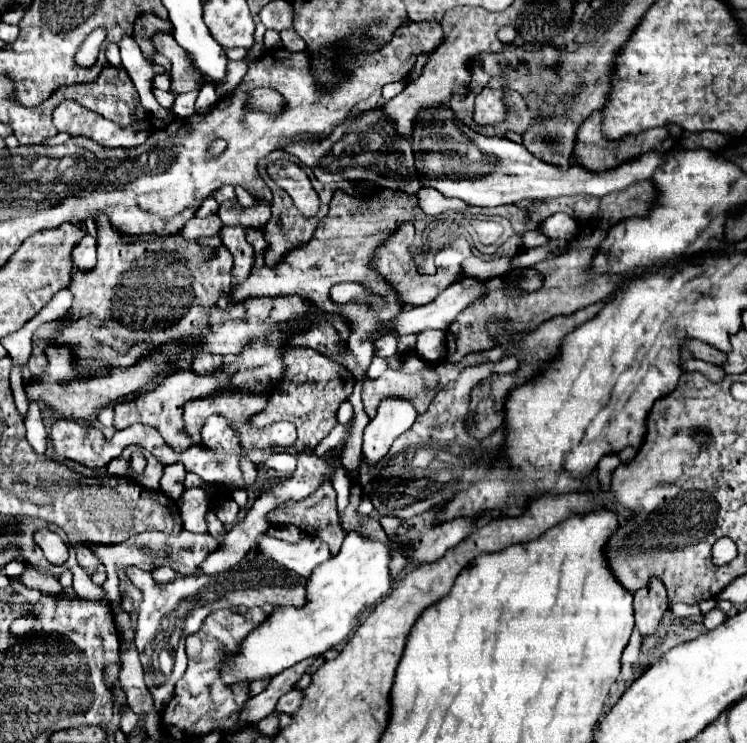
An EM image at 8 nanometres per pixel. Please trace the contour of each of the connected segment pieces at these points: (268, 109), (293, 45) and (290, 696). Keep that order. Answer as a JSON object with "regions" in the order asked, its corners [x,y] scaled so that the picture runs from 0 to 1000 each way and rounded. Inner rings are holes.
{"regions":[[[[359,118],[337,121],[329,135],[332,148],[348,148],[361,156],[372,156],[380,143],[383,143],[383,135],[378,129],[372,129],[369,121],[359,121]]],[[[383,38],[383,40],[378,40],[375,48],[378,48],[378,59],[380,59],[380,65],[388,67],[388,70],[404,70],[404,67],[410,65],[407,54],[396,46],[394,38]]],[[[388,929],[388,931],[383,931],[383,934],[372,942],[369,958],[375,958],[375,961],[391,961],[396,953],[402,953],[404,942],[407,942],[407,937],[404,937],[402,929]]]]}

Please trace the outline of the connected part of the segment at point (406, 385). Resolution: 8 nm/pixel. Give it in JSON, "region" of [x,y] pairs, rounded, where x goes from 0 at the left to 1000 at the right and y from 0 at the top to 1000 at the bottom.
{"region":[[[519,495],[513,506],[502,513],[490,511],[485,525],[487,553],[499,564],[505,549],[514,536],[541,536],[549,538],[560,557],[568,557],[581,536],[584,525],[570,522],[568,511],[541,503],[538,498]]]}

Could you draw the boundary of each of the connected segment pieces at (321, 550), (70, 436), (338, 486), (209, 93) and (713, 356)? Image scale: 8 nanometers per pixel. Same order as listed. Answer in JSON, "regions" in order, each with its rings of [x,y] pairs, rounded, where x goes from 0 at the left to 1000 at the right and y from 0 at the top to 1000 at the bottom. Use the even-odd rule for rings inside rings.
{"regions":[[[[353,719],[345,729],[345,746],[369,754],[372,759],[383,762],[386,767],[399,770],[407,778],[415,775],[415,770],[426,759],[444,751],[439,732],[423,721],[410,721],[402,729],[388,732],[388,729],[369,727],[369,724],[361,724],[359,719]]],[[[78,563],[70,576],[67,576],[67,598],[75,608],[75,614],[80,614],[83,619],[94,619],[94,622],[104,622],[112,624],[118,630],[139,630],[145,627],[153,616],[158,616],[161,606],[155,598],[155,608],[150,606],[153,590],[139,590],[139,584],[126,576],[118,568],[102,568],[102,565],[91,565],[91,563]]],[[[444,630],[447,633],[447,646],[444,646],[444,654],[451,665],[451,684],[454,692],[466,681],[466,662],[469,662],[469,646],[466,641],[461,638],[461,633],[455,630]]],[[[273,113],[273,118],[265,127],[265,135],[262,135],[262,151],[268,156],[276,156],[281,151],[281,145],[286,145],[289,137],[292,137],[289,118],[284,113]]],[[[918,458],[914,468],[926,475],[932,483],[965,493],[972,487],[972,476],[936,458]]]]}

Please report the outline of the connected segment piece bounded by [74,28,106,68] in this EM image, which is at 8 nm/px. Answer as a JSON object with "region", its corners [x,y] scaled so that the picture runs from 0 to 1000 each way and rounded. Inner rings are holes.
{"region":[[[129,38],[126,43],[120,43],[120,48],[110,57],[110,62],[104,65],[99,81],[104,89],[110,92],[120,92],[129,86],[129,78],[131,78],[131,70],[134,70],[134,59],[139,57],[142,51],[142,40],[139,38]]]}

